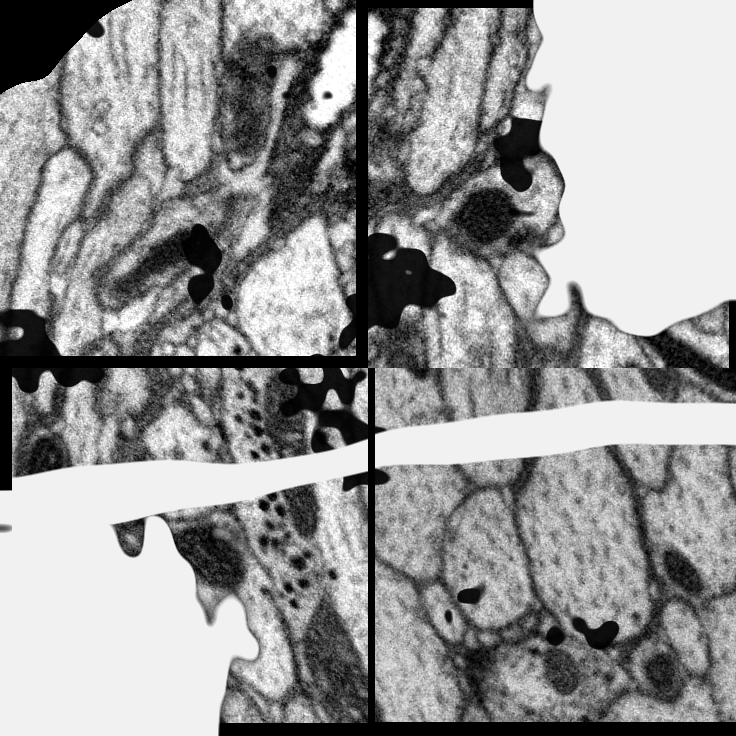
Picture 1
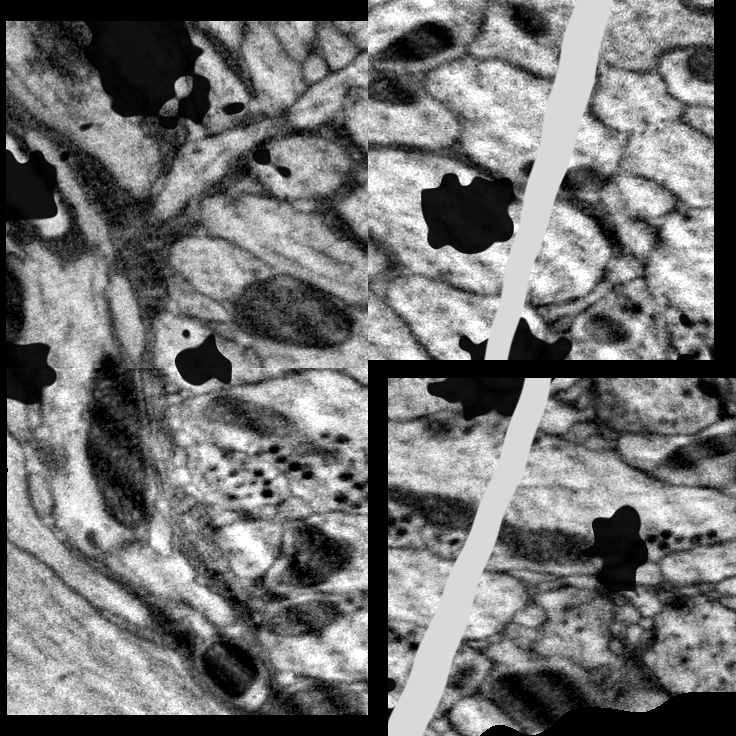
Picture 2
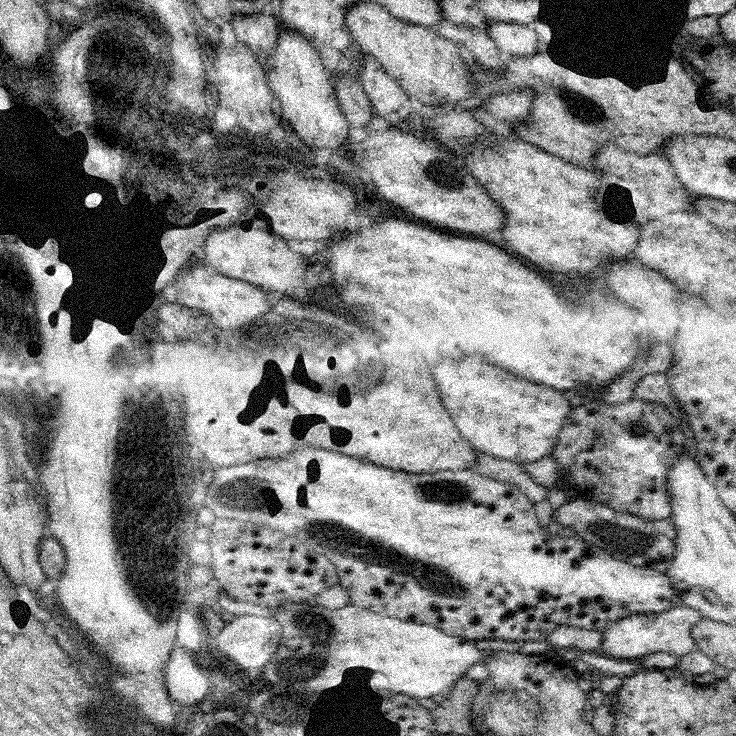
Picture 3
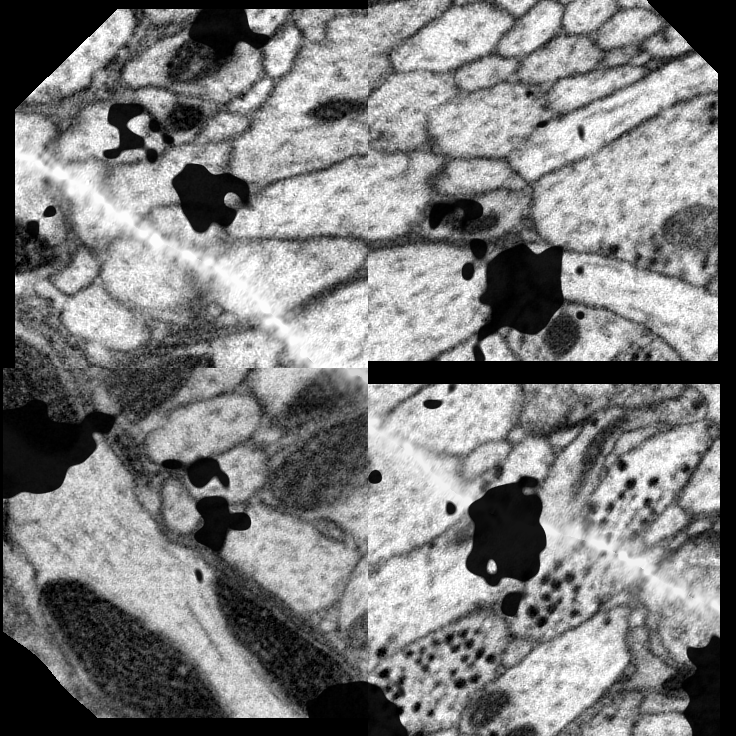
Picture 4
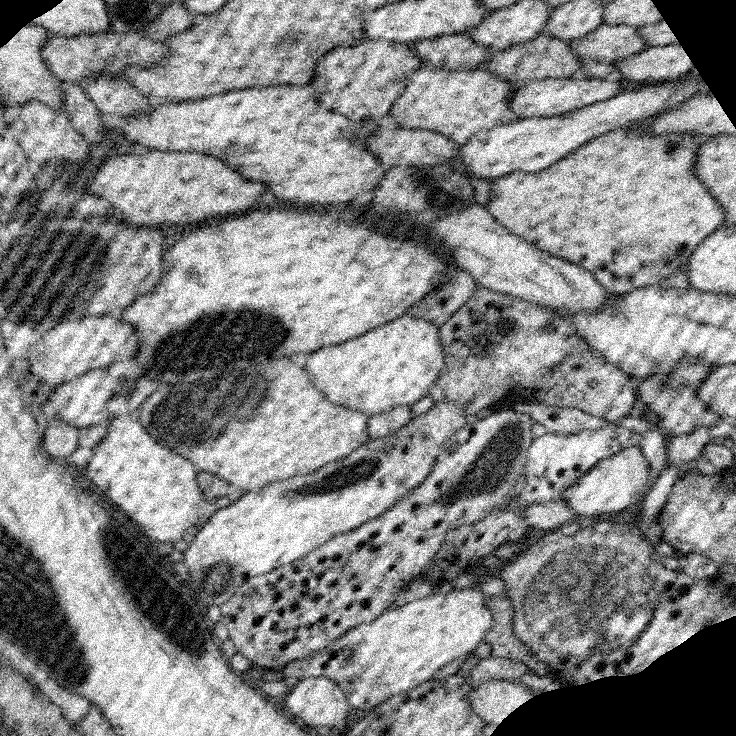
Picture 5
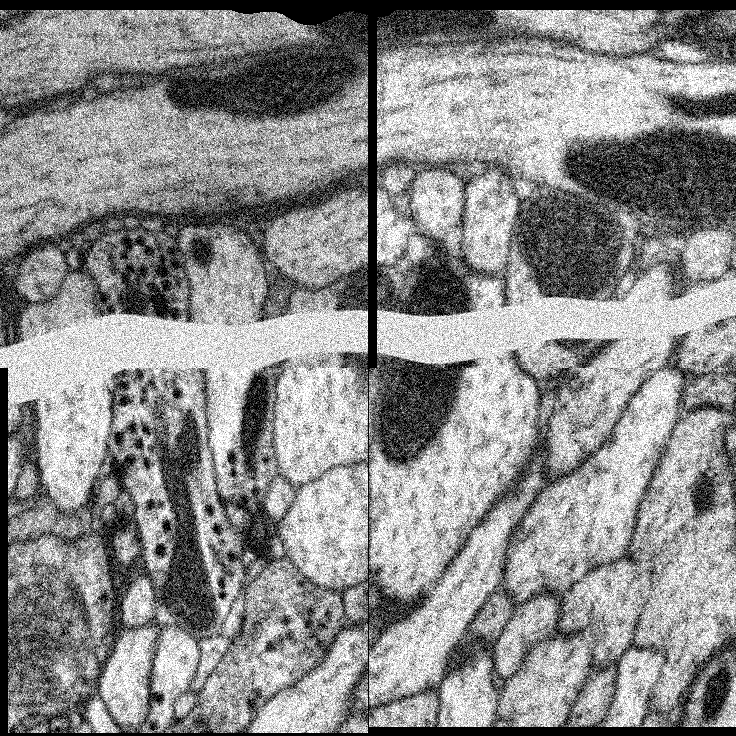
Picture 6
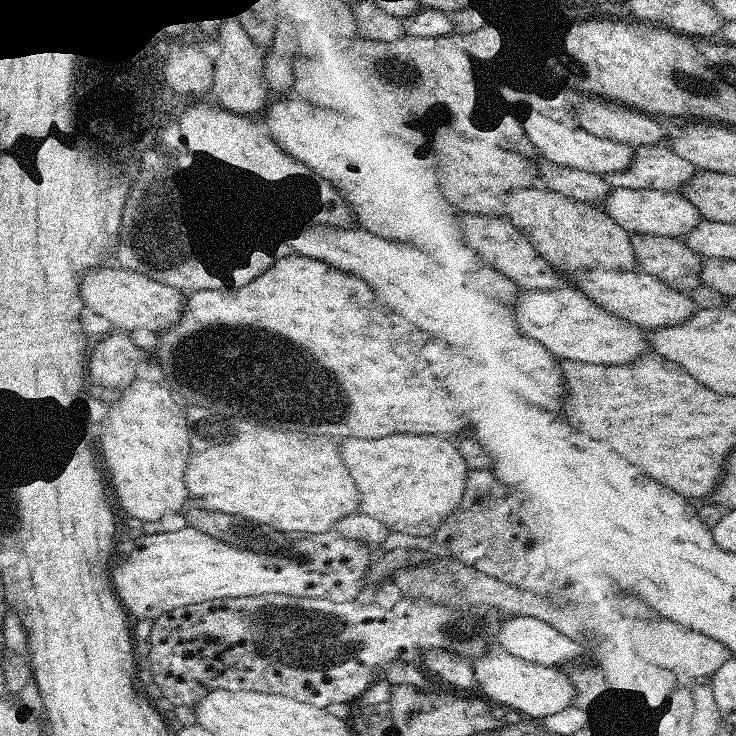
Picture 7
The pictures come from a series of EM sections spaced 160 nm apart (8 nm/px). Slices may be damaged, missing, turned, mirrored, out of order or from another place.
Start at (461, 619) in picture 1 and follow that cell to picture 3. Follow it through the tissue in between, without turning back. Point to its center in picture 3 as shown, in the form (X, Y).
(496, 470)

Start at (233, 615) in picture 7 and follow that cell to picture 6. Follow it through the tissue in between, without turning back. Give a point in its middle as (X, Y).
(159, 440)

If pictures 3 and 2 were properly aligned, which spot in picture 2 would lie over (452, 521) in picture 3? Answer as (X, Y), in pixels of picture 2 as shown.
(441, 454)

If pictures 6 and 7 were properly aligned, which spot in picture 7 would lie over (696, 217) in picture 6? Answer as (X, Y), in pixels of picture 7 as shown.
(153, 104)

